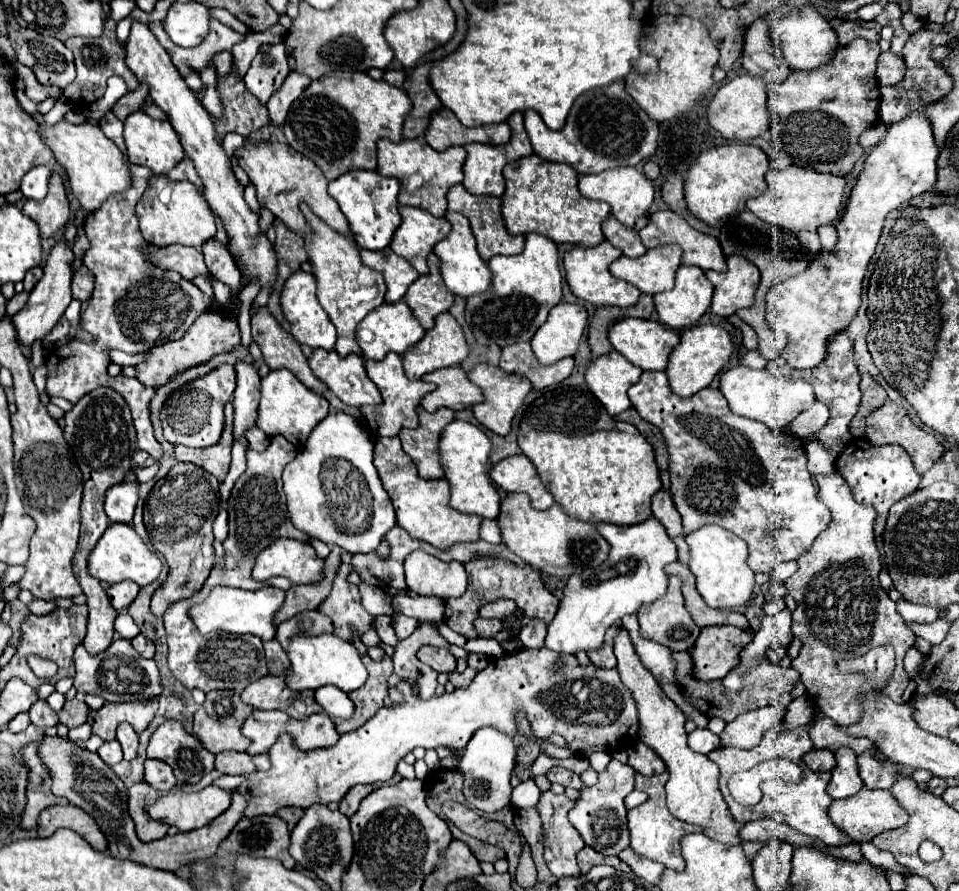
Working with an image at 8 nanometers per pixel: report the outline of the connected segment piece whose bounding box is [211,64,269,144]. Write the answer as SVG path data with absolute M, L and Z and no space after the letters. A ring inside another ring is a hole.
M231 66L231 72L223 78L217 78L217 92L223 104L223 116L211 116L217 133L217 141L221 144L227 132L237 132L241 136L249 136L253 130L259 130L269 124L267 106L261 104L239 78L237 66Z

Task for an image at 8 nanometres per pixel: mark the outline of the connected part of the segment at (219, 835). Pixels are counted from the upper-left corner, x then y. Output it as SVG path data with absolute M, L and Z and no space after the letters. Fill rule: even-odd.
M43 738L37 746L37 752L43 760L43 764L49 768L51 780L53 780L53 794L55 796L63 796L67 798L73 806L85 810L89 816L93 816L101 828L101 832L105 832L107 844L109 844L109 854L113 858L121 858L121 860L133 860L137 864L145 864L151 868L163 868L163 870L177 870L181 866L193 864L195 860L207 860L211 856L217 854L217 848L221 844L221 840L233 830L233 826L243 818L243 810L247 800L239 794L239 792L231 792L233 800L231 806L211 824L187 832L187 834L175 834L175 836L165 836L161 842L141 842L133 830L133 820L129 814L125 814L127 810L127 788L123 786L123 782L117 778L117 774L113 772L111 766L107 766L99 754L89 752L87 748L83 748L79 742L73 742L69 738Z

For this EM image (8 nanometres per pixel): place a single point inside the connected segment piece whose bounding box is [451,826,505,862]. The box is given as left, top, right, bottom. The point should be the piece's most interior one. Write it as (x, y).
(483, 852)

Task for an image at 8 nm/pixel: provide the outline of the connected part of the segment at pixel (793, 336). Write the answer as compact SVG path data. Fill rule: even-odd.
M901 90L901 96L913 110L905 120L889 126L883 142L879 142L865 160L865 168L851 190L845 214L837 222L837 244L831 250L821 248L805 272L775 284L767 294L767 322L773 332L787 334L783 354L791 368L813 368L827 358L829 340L843 332L857 316L861 282L879 242L885 216L913 196L929 192L935 186L937 146L931 124L923 116L925 106L919 104L917 90Z

